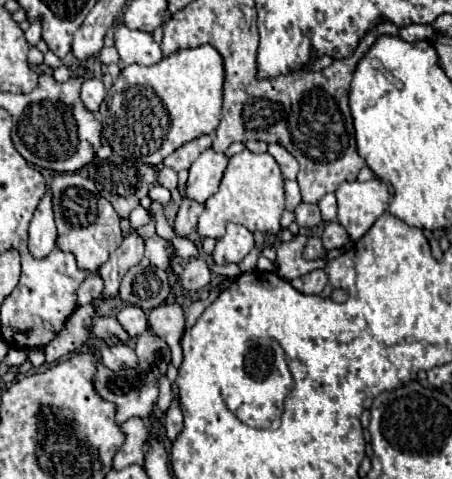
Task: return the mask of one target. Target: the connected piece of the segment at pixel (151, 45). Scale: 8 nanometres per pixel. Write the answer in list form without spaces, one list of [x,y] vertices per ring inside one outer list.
[[[116,25],[114,39],[124,65],[156,65],[162,59],[162,49],[154,41],[152,33],[130,31],[124,25]]]

